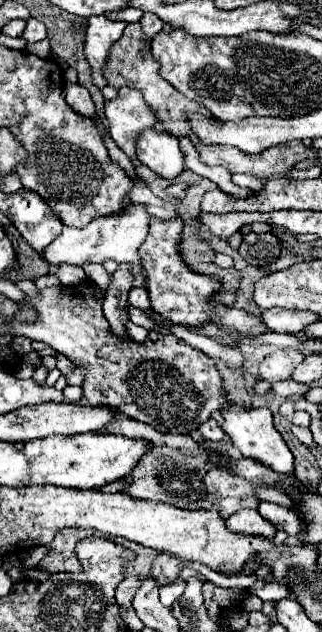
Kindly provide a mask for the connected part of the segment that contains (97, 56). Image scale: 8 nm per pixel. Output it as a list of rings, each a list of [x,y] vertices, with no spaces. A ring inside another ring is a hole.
[[[91,17],[89,27],[87,27],[87,41],[85,41],[85,57],[93,69],[93,81],[101,89],[105,87],[103,75],[101,75],[101,65],[103,59],[107,57],[107,51],[111,43],[115,43],[127,23],[123,21],[111,21],[107,17]]]

